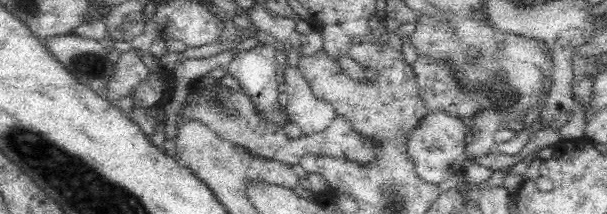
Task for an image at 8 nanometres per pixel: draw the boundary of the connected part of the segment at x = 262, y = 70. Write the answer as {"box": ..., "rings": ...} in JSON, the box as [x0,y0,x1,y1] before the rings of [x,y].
{"box":[227,43,288,128],"rings":[[[260,43],[251,50],[243,50],[233,56],[231,62],[227,64],[228,75],[235,78],[239,86],[243,88],[244,93],[250,98],[250,101],[256,106],[257,110],[262,112],[262,115],[268,122],[284,128],[288,124],[288,115],[285,111],[279,109],[277,103],[277,86],[280,84],[277,81],[277,62],[275,59],[276,49],[273,44]]]}

